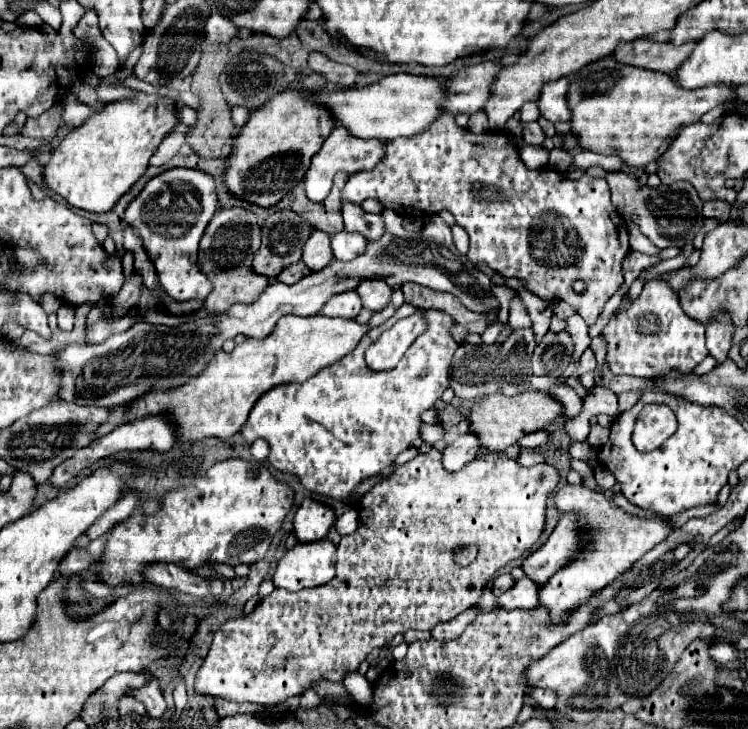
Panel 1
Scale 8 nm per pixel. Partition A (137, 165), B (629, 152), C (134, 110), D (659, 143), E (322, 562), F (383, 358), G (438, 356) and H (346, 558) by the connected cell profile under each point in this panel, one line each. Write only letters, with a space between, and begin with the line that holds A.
A C
B D
E
F
G
H

